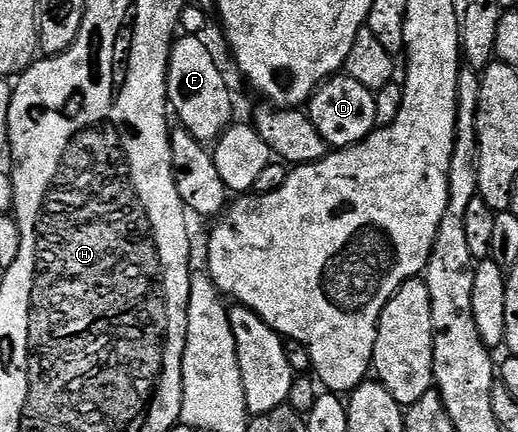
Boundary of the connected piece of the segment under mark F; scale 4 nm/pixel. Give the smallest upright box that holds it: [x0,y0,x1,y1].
[167,35,233,144]

